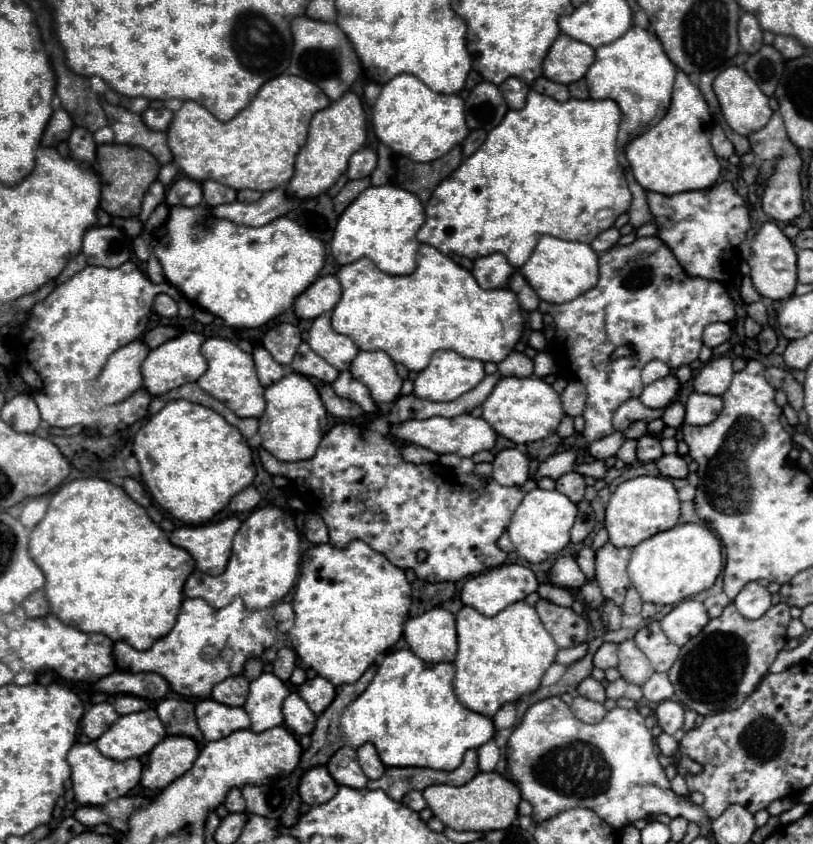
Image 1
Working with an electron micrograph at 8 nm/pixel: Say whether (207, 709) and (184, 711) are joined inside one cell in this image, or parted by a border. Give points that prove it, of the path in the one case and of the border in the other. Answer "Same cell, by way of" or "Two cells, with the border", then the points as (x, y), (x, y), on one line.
Two cells, with the border (196, 702), (195, 715), (197, 718), (197, 725), (200, 727), (205, 742)

